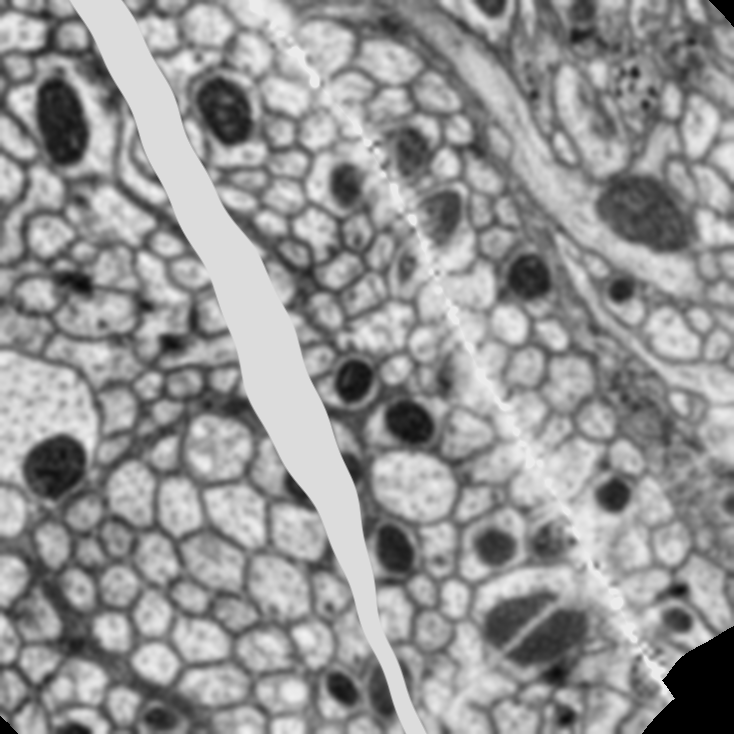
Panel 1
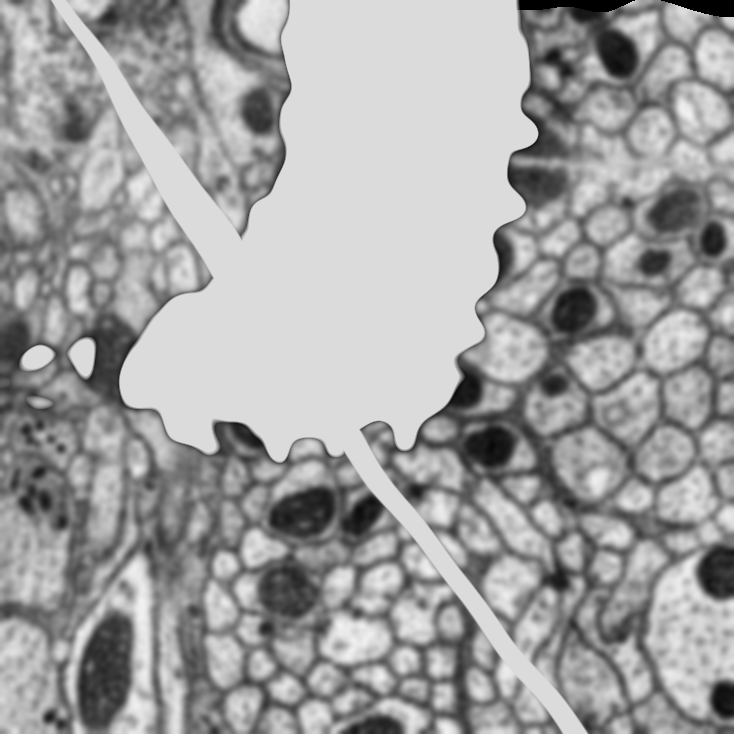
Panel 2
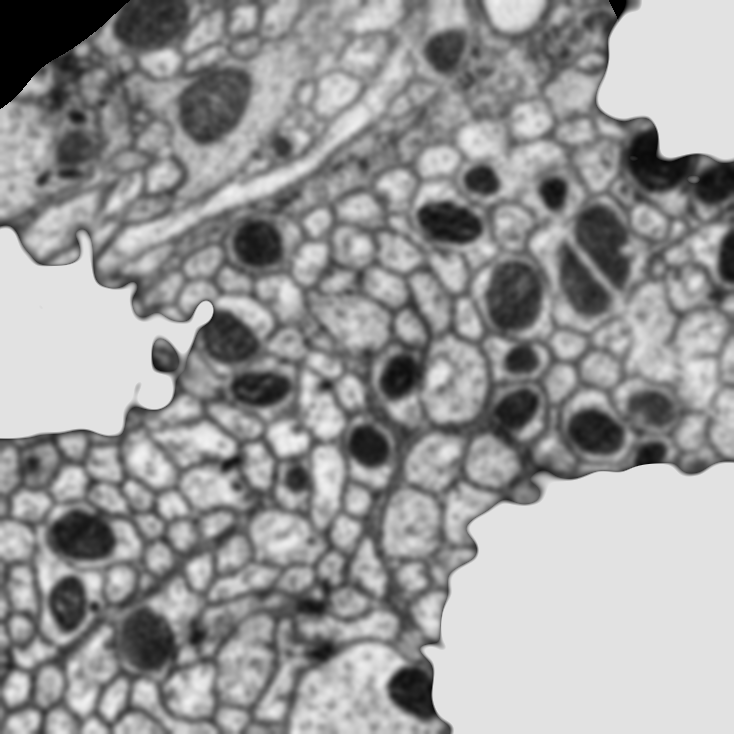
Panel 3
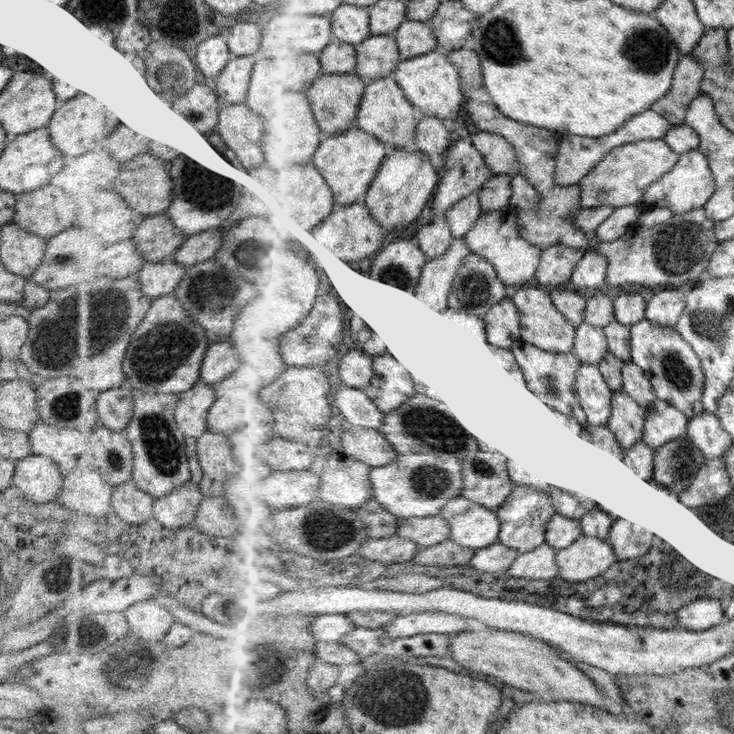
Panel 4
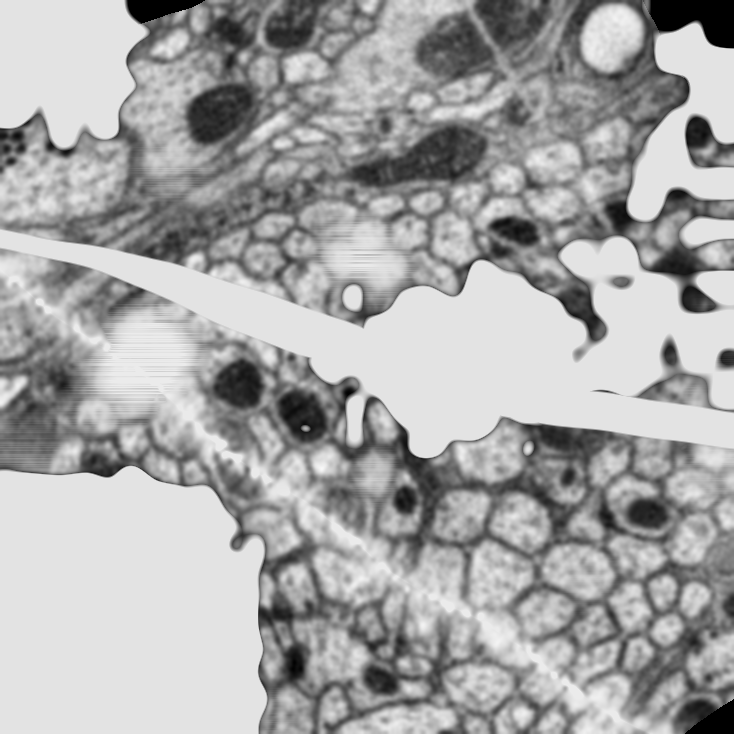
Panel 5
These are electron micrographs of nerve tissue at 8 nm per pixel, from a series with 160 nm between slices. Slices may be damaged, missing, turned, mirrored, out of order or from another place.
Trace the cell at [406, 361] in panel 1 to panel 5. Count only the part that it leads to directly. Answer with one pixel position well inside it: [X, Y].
[383, 419]

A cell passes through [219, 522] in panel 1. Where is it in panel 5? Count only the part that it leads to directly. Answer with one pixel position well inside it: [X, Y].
[496, 575]

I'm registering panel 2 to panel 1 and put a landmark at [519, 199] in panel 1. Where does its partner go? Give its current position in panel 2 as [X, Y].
[220, 479]

